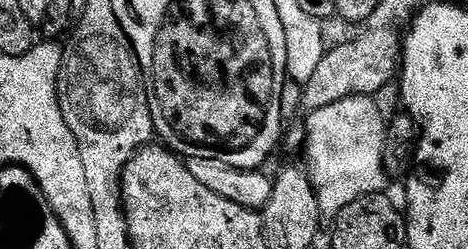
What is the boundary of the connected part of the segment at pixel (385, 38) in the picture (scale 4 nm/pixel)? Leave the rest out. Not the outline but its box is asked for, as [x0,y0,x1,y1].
[302,27,401,114]

